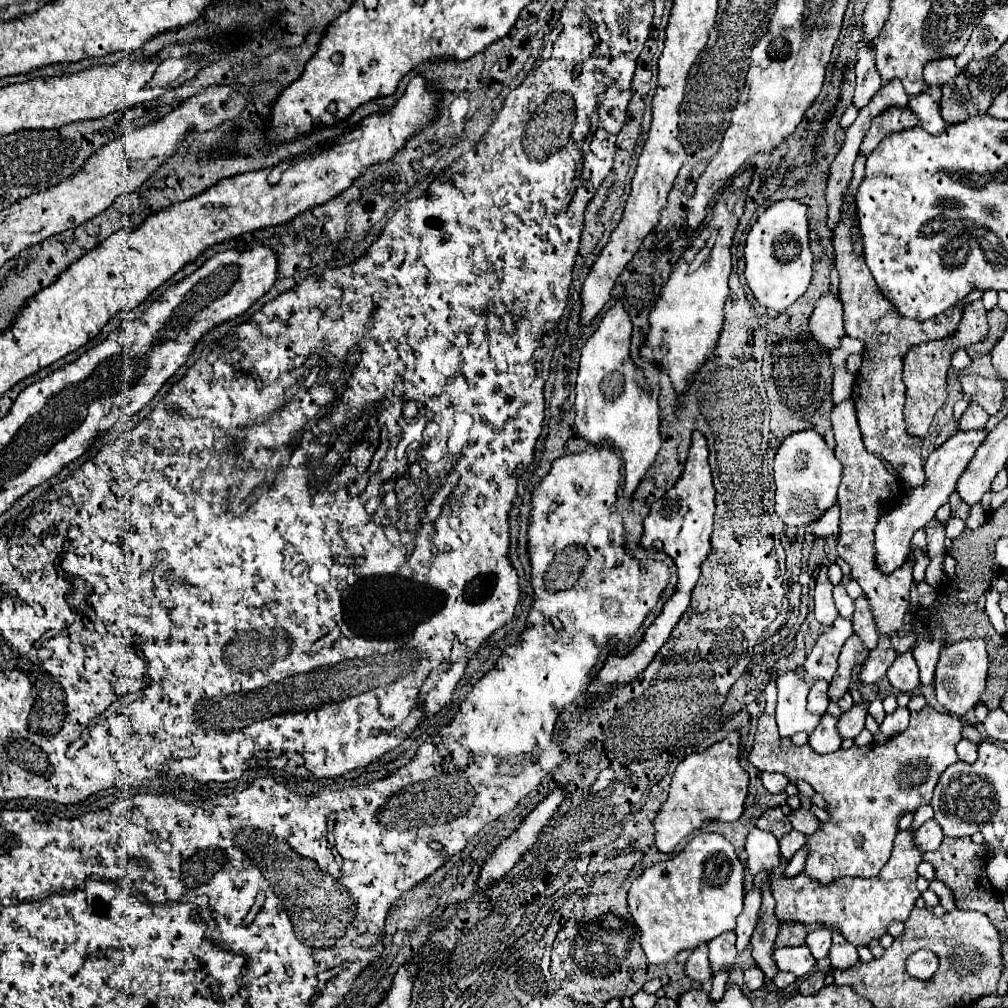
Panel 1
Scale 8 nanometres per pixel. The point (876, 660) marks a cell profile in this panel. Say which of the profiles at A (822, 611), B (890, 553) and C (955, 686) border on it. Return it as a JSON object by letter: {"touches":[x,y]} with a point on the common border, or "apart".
{"A":"apart","B":"apart","C":"apart"}

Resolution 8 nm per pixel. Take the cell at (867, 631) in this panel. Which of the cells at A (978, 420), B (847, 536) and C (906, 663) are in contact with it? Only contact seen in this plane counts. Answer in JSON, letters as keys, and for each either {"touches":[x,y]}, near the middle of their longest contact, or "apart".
{"A":"apart","B":{"touches":[872,617]},"C":"apart"}

